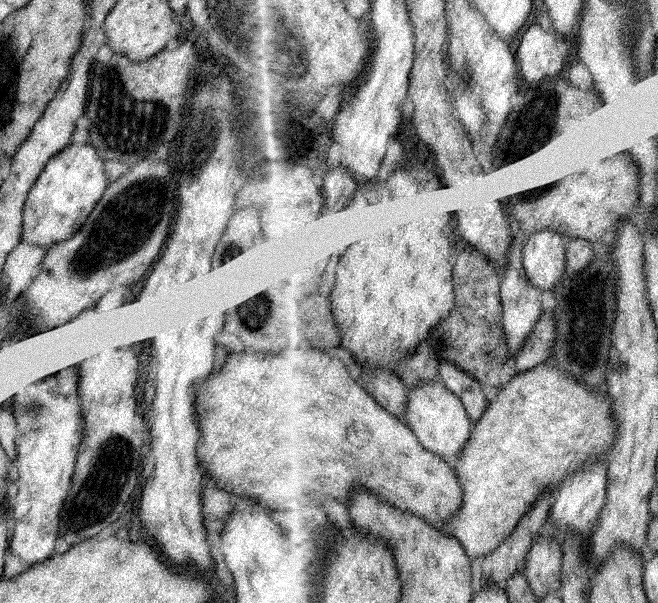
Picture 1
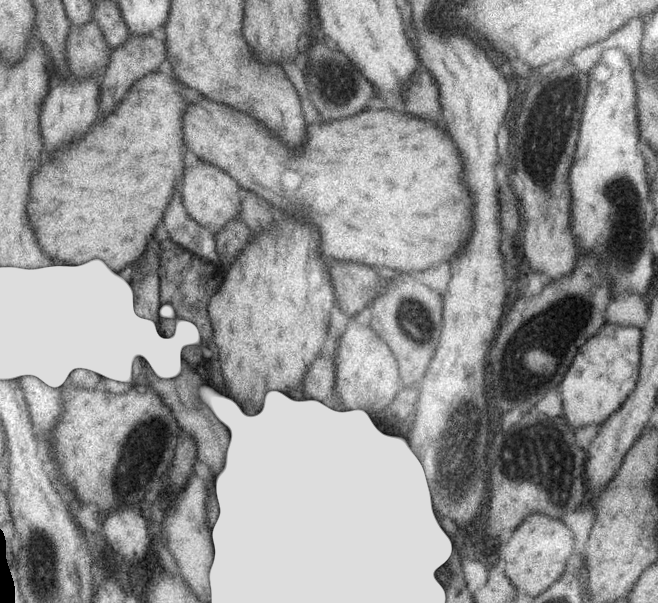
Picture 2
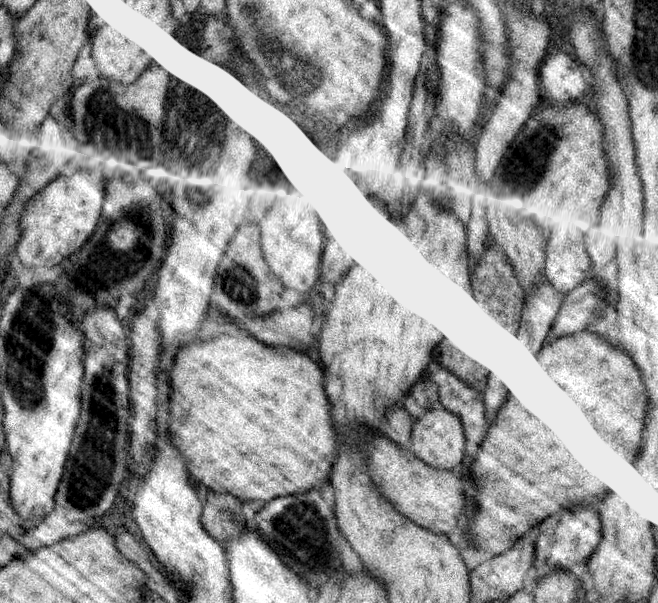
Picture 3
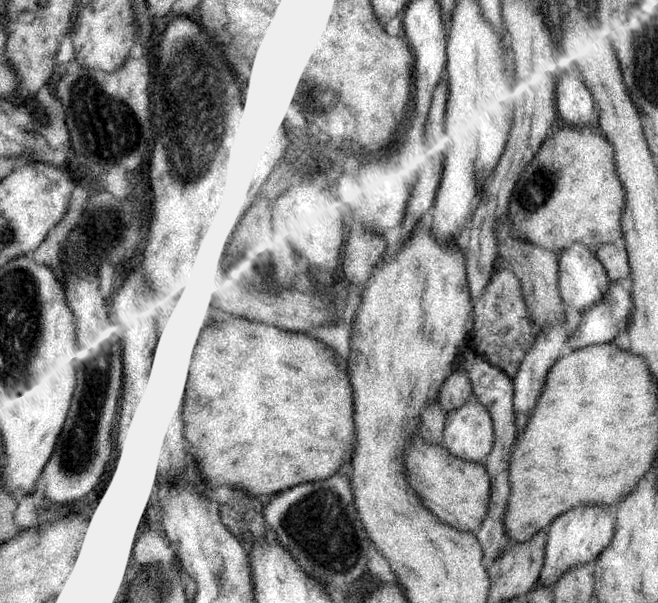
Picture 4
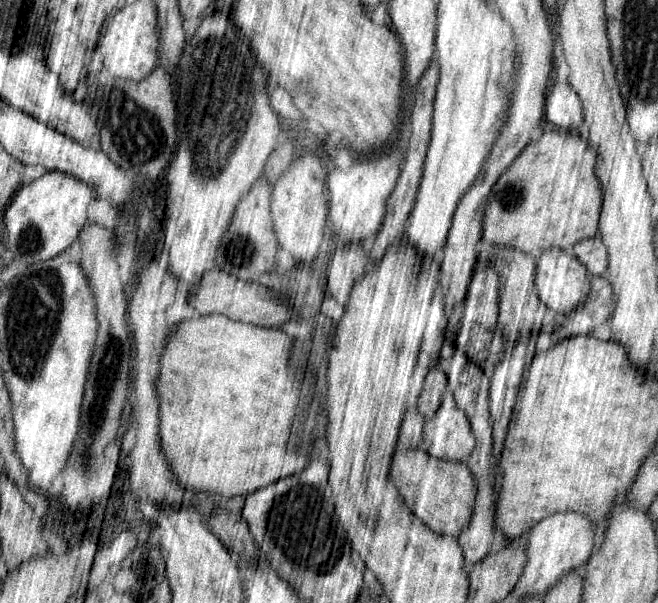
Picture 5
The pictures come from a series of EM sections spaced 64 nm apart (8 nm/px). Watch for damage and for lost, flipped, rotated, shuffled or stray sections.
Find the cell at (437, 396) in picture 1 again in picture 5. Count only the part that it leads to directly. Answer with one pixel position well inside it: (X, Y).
(449, 436)

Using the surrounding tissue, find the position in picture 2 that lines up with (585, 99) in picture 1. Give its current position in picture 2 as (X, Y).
(80, 497)

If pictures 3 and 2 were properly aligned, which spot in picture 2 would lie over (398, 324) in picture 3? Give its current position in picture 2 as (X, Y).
(253, 306)

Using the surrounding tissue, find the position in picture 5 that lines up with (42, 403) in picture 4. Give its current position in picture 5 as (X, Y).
(51, 413)

